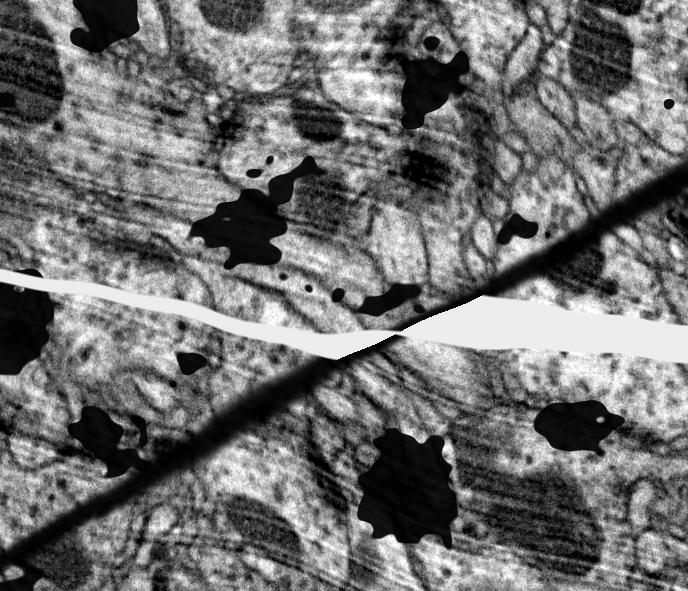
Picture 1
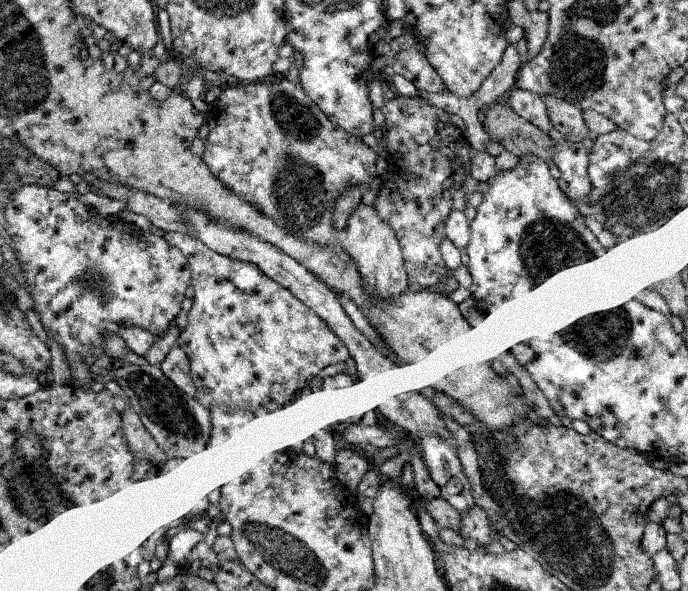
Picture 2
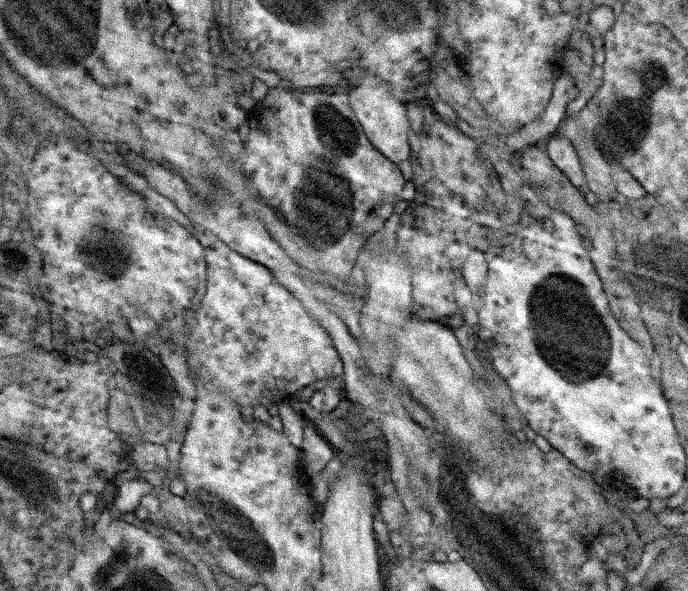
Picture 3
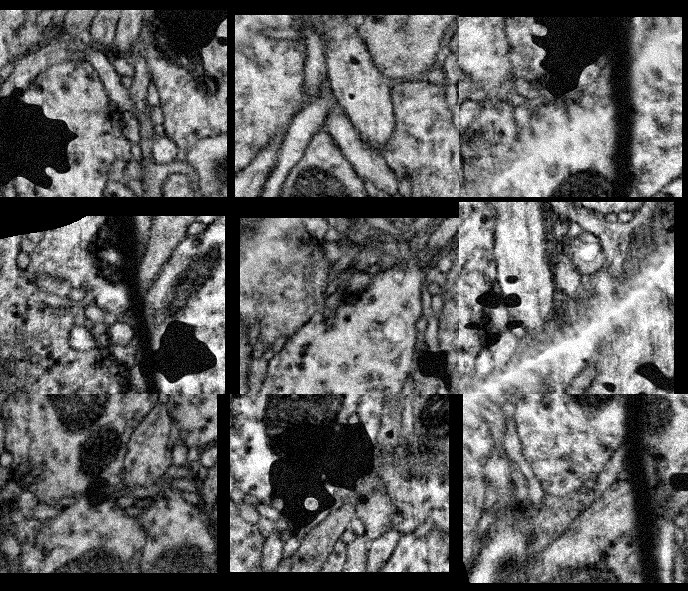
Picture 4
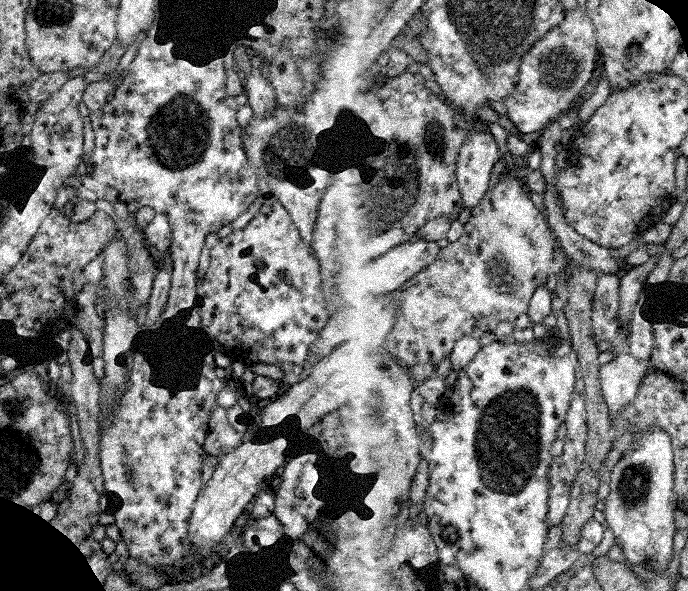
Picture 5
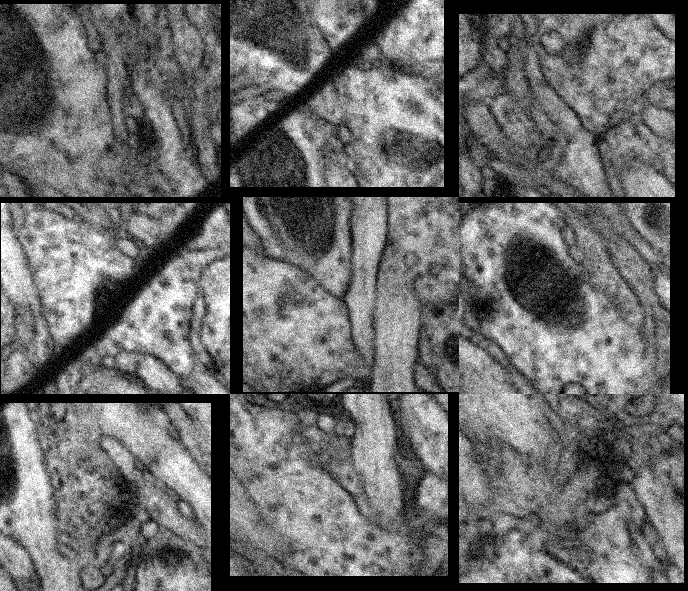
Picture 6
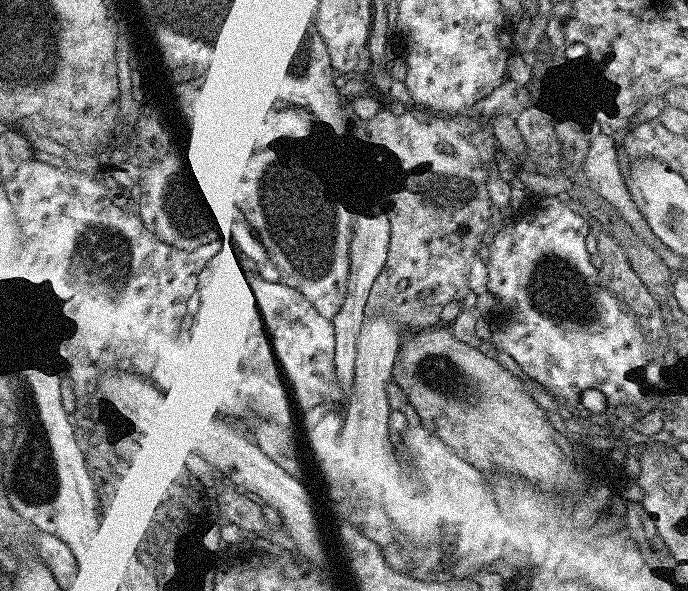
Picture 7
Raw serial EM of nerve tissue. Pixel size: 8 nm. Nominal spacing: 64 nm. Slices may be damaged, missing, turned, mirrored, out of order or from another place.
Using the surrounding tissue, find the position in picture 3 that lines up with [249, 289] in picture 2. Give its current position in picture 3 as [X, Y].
[260, 294]

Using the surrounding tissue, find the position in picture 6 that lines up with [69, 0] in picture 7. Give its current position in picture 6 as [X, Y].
[54, 38]

